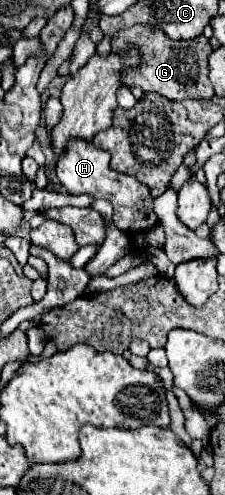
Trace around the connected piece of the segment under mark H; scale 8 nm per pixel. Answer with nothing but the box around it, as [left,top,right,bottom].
[56,139,156,233]

